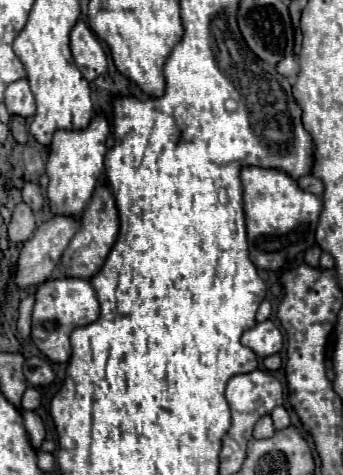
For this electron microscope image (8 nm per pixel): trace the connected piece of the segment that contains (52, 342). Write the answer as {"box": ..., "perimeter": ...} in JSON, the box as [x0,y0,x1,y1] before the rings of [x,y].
{"box":[32,278,100,362],"perimeter":[[[80,278],[48,280],[36,292],[36,304],[32,314],[32,340],[48,360],[68,362],[72,330],[96,322],[98,316],[100,316],[98,300],[88,280],[80,280]]]}

